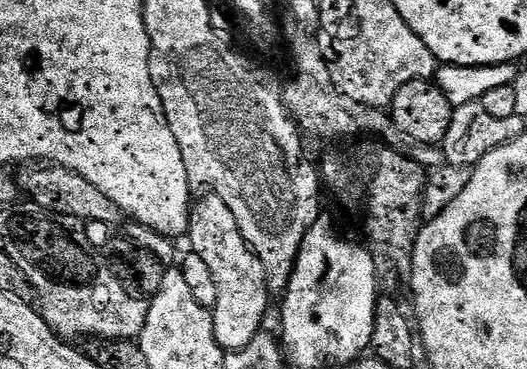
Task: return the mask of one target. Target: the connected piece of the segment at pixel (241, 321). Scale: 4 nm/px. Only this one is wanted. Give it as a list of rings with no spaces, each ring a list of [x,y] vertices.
[[[207,193],[193,203],[190,212],[189,249],[208,264],[216,280],[216,304],[213,308],[216,340],[223,351],[243,350],[263,329],[266,309],[270,306],[272,295],[266,287],[264,264],[254,255],[254,249],[247,244],[236,224],[236,216],[228,209],[228,204],[216,195]]]

